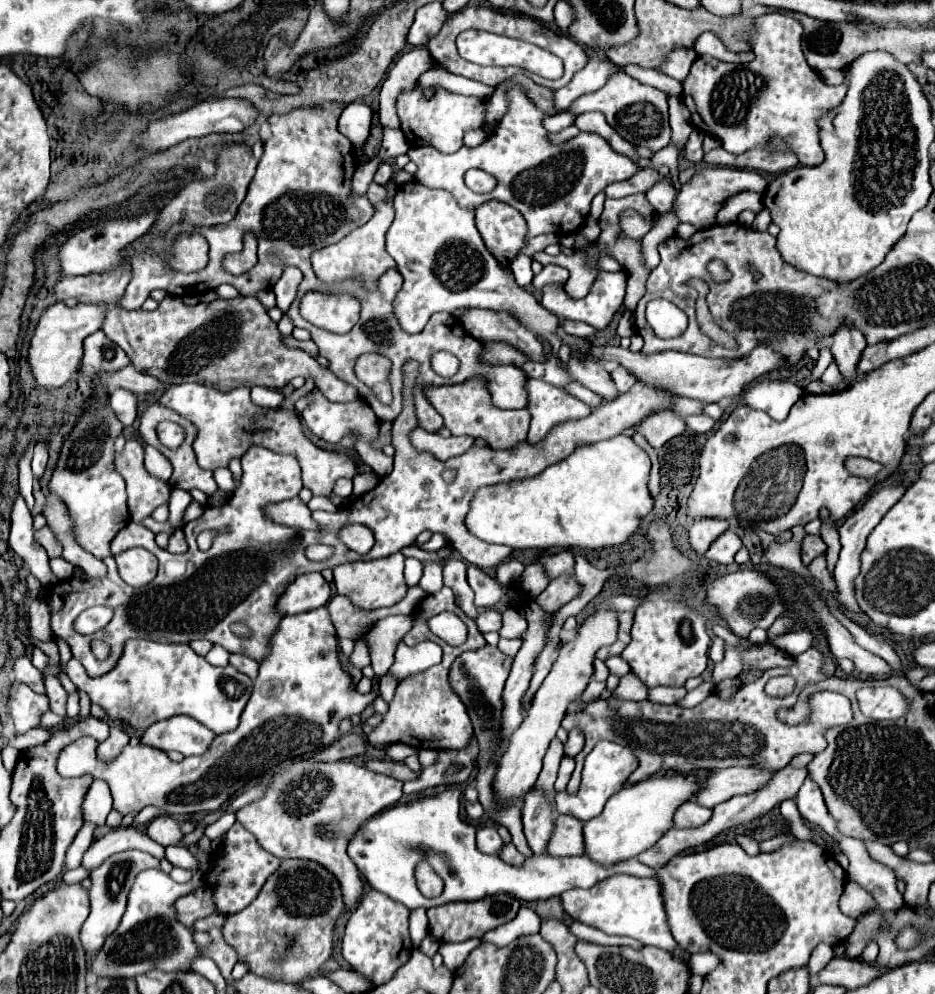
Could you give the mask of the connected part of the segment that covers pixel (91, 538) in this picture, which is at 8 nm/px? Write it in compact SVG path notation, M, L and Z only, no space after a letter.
M93 388L93 394L61 446L59 460L49 480L49 492L59 496L73 518L73 536L77 544L95 558L107 558L111 554L109 542L130 521L126 484L113 464L113 444L121 432L123 424L109 406L109 390Z

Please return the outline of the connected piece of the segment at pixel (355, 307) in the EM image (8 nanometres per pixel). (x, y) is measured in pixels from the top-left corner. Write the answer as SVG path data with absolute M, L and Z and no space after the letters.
M309 292L301 300L301 316L335 334L349 332L357 324L360 311L359 300L347 294L325 296L321 292Z

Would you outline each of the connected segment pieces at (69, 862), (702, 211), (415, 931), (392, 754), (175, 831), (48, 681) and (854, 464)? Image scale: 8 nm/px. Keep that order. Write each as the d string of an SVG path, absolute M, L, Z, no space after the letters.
M85 822L85 824L81 826L81 830L77 832L77 836L75 836L73 844L71 844L71 846L69 846L69 850L67 850L65 870L77 868L77 866L81 864L83 854L87 852L87 848L89 848L89 846L91 846L91 842L93 842L93 832L95 832L95 830L97 830L97 824L93 824L93 822Z
M705 168L697 170L697 174L681 186L681 192L677 194L677 216L683 222L693 224L697 230L713 226L717 212L723 208L723 204L739 194L739 192L757 192L763 194L765 190L765 178L753 170L733 170L733 168Z
M417 908L417 910L411 910L411 918L409 918L409 924L411 924L411 940L415 946L419 946L419 942L427 936L429 928L427 928L427 914L423 908Z
M394 743L387 751L387 755L394 761L403 762L407 757L418 753L416 748L403 743Z
M157 816L155 820L151 820L147 826L147 834L153 836L153 840L159 842L161 846L171 846L171 844L179 846L183 838L179 822L171 816Z
M47 674L45 676L45 688L47 688L47 696L51 700L51 712L65 716L65 704L67 704L67 692L61 686L61 680L55 674Z
M847 458L847 470L854 476L871 478L881 470L881 466L873 460L867 460L867 458Z

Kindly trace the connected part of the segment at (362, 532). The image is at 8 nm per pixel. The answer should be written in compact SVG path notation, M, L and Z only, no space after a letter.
M351 524L347 528L343 528L339 532L339 538L343 540L343 544L359 554L367 554L373 546L373 534L365 528L365 526L359 526L359 524Z

